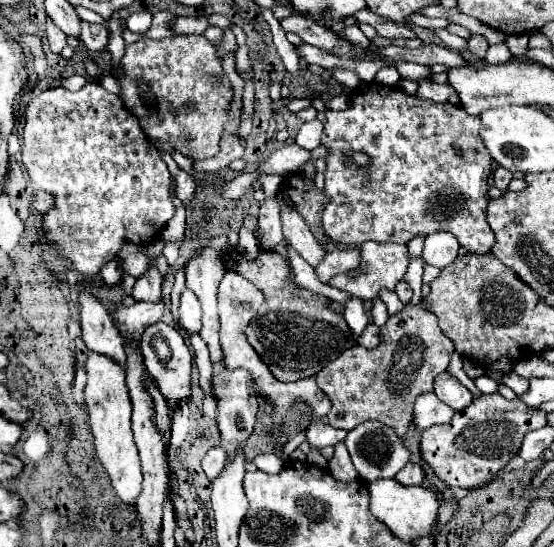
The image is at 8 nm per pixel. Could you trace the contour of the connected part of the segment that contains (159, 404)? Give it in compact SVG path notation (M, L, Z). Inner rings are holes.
M151 385L151 397L155 397L155 411L157 411L157 417L155 417L155 423L159 425L159 431L169 437L169 429L171 429L171 417L167 413L167 405L161 397L161 393L157 391L155 385Z

